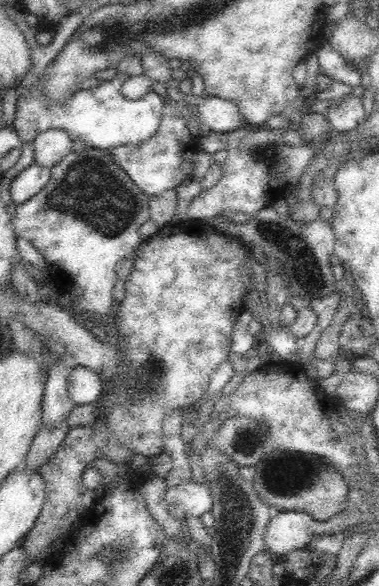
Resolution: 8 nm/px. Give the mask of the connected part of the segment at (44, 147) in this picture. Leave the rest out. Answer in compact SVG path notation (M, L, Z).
M45 130L32 141L34 162L39 166L51 168L72 150L72 142L63 130Z

